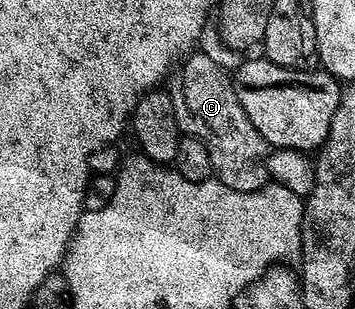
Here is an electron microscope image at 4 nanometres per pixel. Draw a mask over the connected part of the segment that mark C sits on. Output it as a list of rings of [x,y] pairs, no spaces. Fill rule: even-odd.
[[[192,51],[174,70],[169,92],[180,134],[205,143],[214,180],[242,193],[257,193],[268,184],[269,146],[261,131],[249,123],[249,115],[245,115],[245,107],[241,107],[237,99],[235,83],[228,70],[213,63],[209,55]]]

